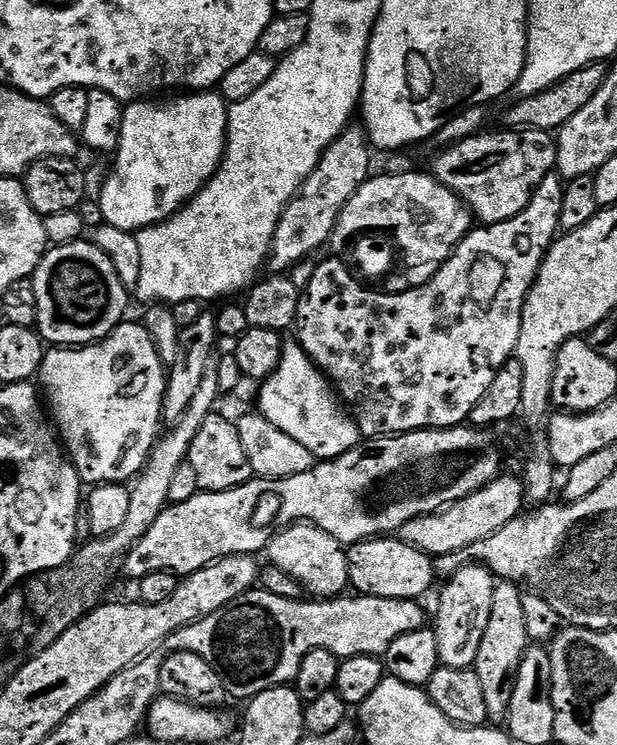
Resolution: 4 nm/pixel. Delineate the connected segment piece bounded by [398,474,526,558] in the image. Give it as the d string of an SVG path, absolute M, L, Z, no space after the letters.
M501 474L482 490L454 502L441 512L406 522L406 526L400 528L398 538L433 558L449 556L455 552L467 553L475 544L490 538L490 534L502 530L521 515L525 511L524 504L526 505L526 497L523 479L519 475Z

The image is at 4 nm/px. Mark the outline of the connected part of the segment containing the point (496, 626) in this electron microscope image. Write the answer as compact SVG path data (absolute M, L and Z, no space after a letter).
M500 580L494 590L494 610L490 610L490 623L486 625L486 638L478 648L478 658L474 671L482 681L482 695L486 698L488 719L493 725L500 726L508 719L510 698L514 698L514 686L522 658L530 647L526 634L526 613L522 611L522 598L525 593L519 583Z

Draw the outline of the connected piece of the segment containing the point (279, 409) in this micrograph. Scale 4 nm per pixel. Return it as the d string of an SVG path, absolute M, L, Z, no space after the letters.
M299 343L284 346L282 362L258 393L259 415L265 416L282 434L290 434L316 456L317 461L333 460L361 443L360 427L342 403L333 383L316 367Z

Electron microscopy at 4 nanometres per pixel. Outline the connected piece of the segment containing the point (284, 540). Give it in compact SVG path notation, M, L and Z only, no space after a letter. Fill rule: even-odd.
M310 523L292 524L289 528L283 528L280 532L273 536L272 541L268 543L266 556L269 556L271 567L286 570L286 574L290 574L290 578L298 581L303 589L308 588L313 597L316 598L339 598L349 591L348 583L348 553L345 545L339 544L334 538L330 538L330 534L326 534L326 530L322 530L318 526Z

